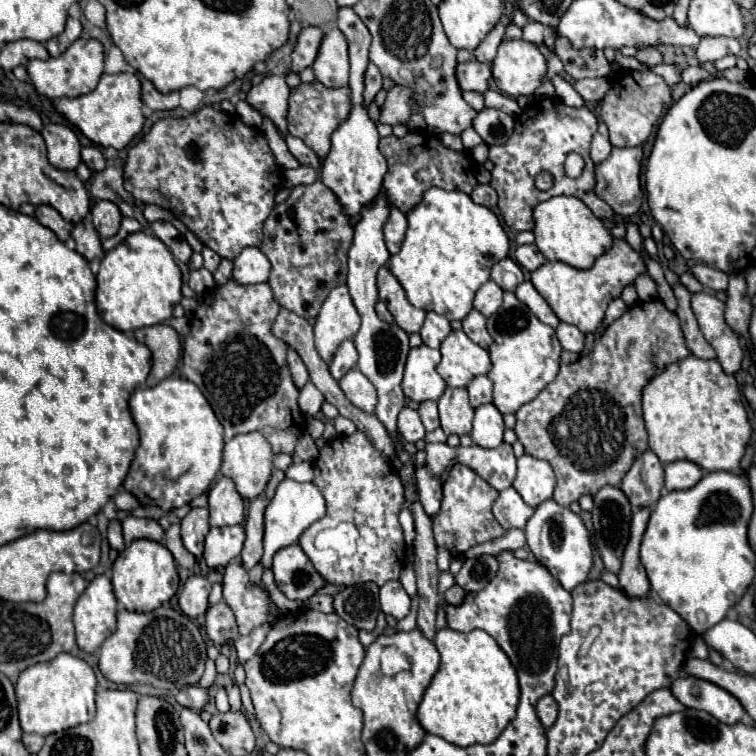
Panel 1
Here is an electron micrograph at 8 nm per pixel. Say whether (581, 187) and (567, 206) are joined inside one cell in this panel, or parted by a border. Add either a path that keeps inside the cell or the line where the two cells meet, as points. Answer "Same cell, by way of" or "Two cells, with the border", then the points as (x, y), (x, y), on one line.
Two cells, with the border (549, 200), (552, 199), (554, 196), (576, 196), (577, 199), (581, 200), (581, 203), (585, 204), (585, 207), (588, 207), (590, 209)

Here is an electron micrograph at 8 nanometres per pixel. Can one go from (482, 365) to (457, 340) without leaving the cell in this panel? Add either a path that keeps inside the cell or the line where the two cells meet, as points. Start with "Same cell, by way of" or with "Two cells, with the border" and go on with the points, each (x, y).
Same cell, by way of (462, 356)

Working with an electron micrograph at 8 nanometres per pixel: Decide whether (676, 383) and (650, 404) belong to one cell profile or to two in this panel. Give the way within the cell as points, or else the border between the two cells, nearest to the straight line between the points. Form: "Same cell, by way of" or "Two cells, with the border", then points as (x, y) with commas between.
Same cell, by way of (673, 404)

